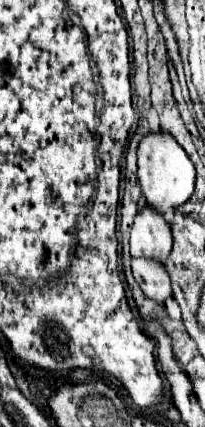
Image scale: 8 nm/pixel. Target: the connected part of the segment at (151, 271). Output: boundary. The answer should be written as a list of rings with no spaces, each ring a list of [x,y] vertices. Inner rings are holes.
[[[132,260],[132,274],[148,298],[162,304],[172,296],[170,278],[162,264],[154,264],[154,260]]]

